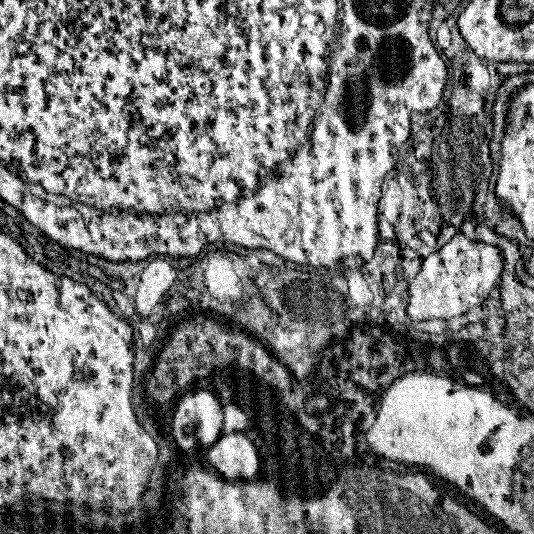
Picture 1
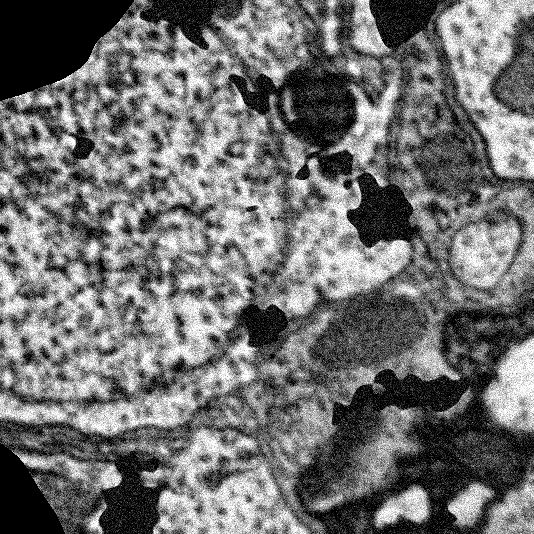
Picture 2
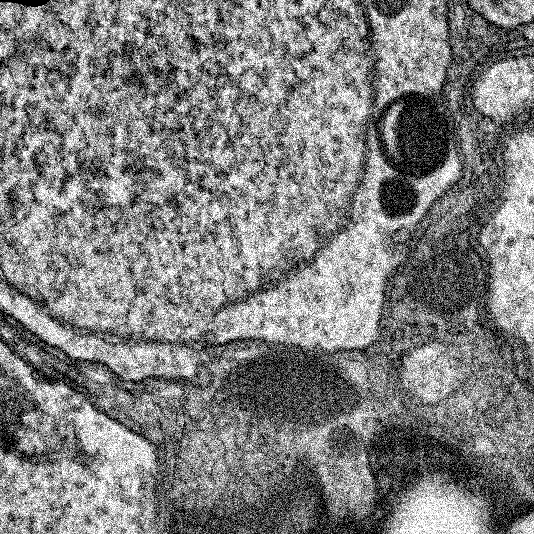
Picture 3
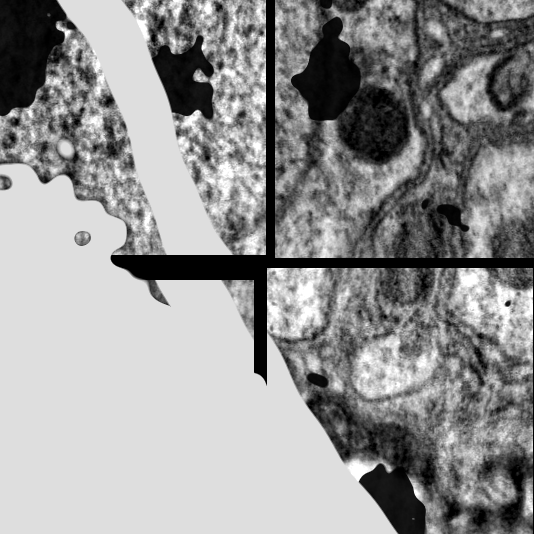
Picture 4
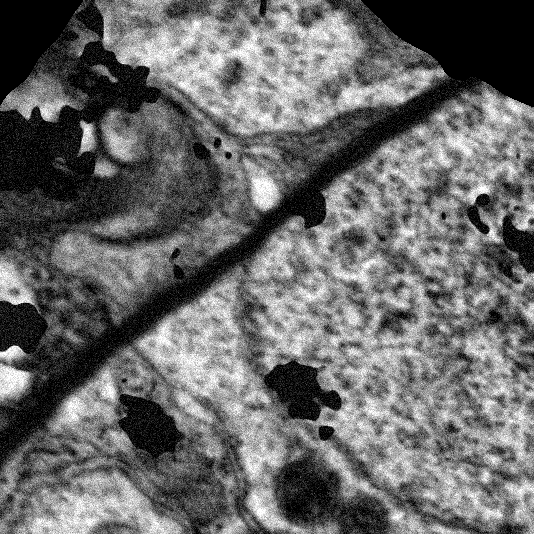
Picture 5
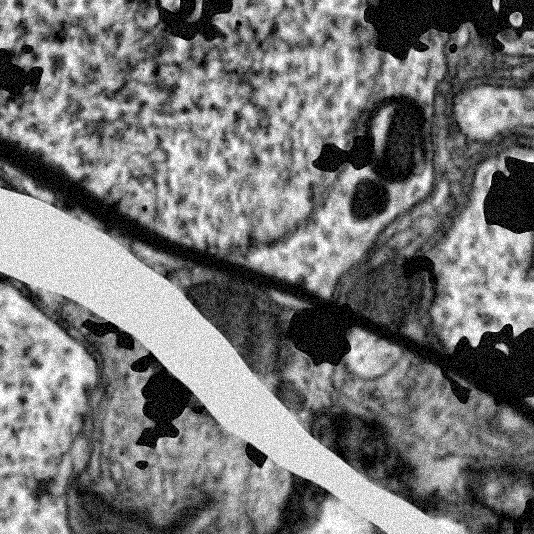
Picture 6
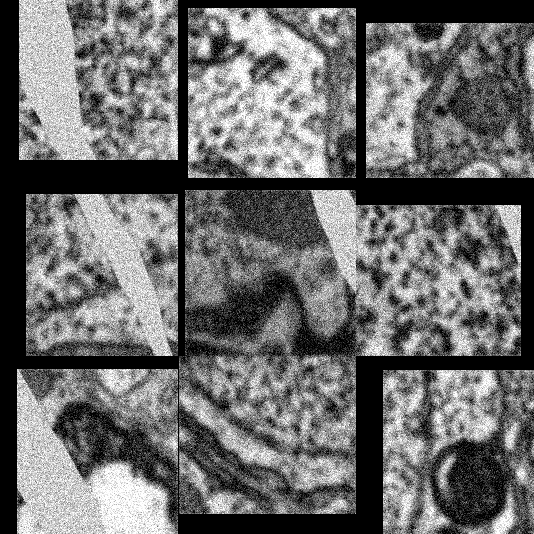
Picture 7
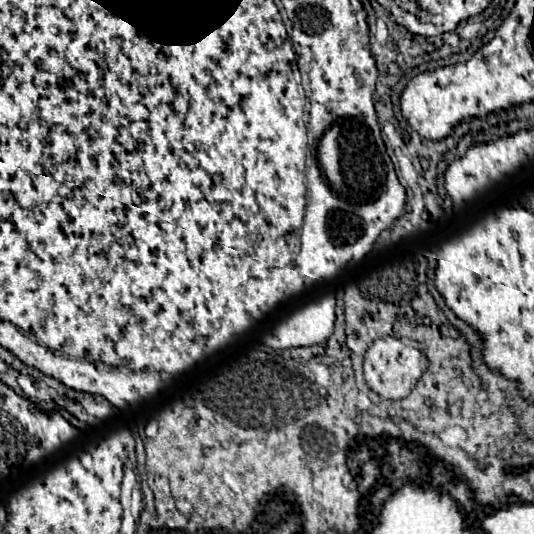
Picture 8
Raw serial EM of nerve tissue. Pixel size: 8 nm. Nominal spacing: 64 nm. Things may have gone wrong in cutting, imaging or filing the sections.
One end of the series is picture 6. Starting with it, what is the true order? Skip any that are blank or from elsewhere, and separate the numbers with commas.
6, 8, 3, 7, 2, 4, 5, 1

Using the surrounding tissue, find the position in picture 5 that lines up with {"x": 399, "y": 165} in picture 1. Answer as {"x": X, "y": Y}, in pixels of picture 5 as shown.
{"x": 219, "y": 437}

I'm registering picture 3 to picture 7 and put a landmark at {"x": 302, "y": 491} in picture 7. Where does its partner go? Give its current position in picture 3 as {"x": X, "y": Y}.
{"x": 131, "y": 381}

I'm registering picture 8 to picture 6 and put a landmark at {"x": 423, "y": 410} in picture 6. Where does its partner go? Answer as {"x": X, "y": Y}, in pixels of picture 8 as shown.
{"x": 451, "y": 428}

